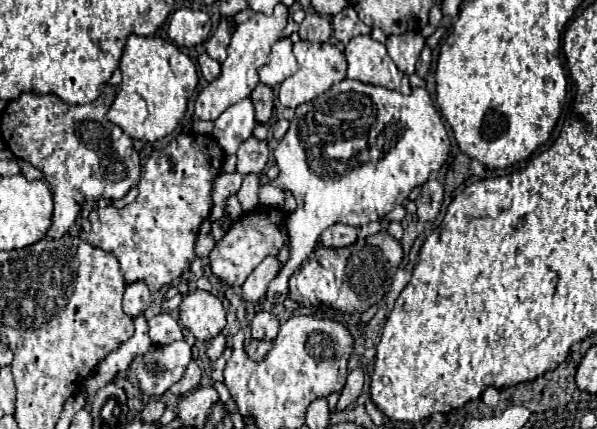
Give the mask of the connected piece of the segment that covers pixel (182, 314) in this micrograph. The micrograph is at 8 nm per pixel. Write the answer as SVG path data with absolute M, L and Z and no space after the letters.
M194 291L184 295L178 307L180 323L198 339L210 341L226 325L226 311L220 299L206 291Z

